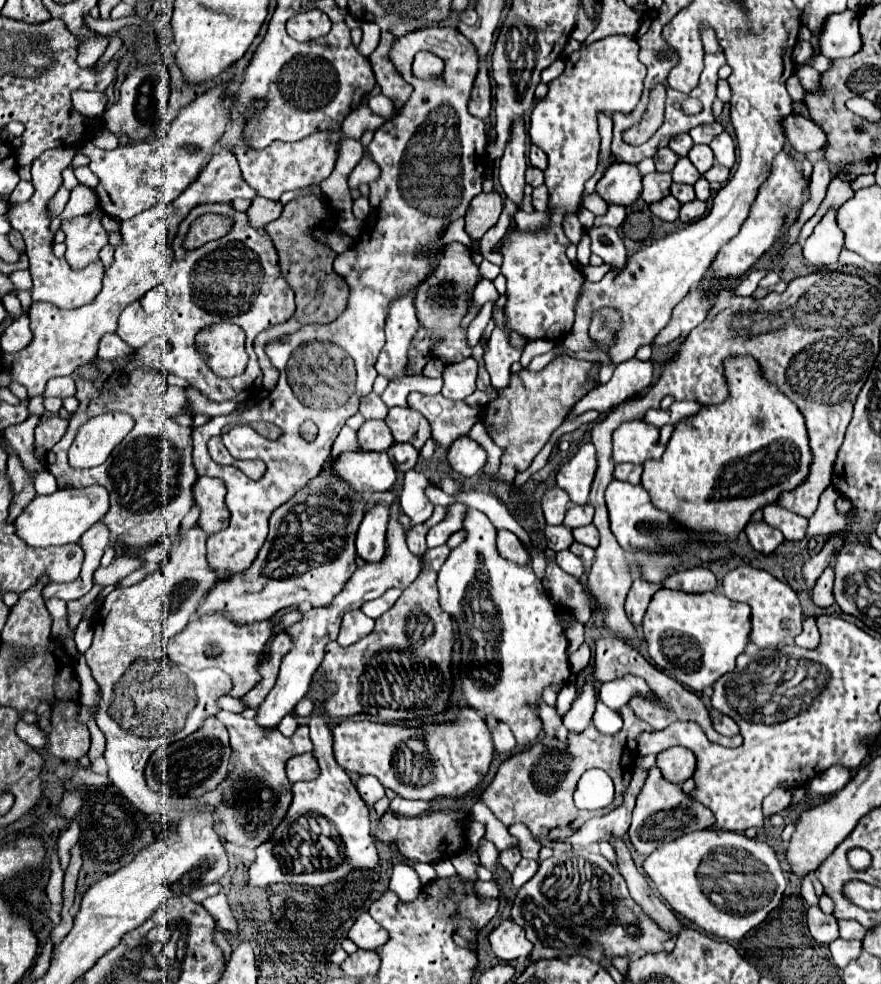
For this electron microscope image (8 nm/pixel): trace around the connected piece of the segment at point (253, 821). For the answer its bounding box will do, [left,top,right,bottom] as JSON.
[213,710,313,850]

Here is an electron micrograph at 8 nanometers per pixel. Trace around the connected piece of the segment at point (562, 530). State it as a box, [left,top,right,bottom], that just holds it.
[543,524,573,552]

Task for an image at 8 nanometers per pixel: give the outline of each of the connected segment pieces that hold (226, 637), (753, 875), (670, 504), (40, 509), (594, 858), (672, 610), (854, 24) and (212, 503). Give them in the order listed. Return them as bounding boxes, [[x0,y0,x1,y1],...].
[[167,612,273,696],[643,828,787,940],[641,356,813,536],[15,486,109,548],[511,850,665,962],[643,588,751,692],[819,10,861,60],[193,476,229,534]]

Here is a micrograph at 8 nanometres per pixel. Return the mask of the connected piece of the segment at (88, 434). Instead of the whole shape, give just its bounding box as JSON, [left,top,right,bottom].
[69,412,134,468]

